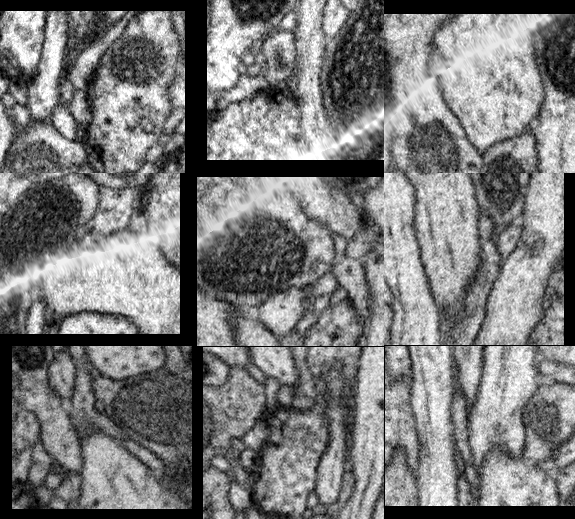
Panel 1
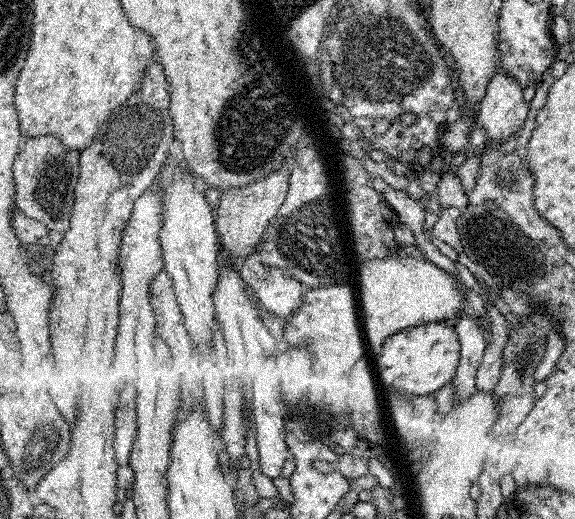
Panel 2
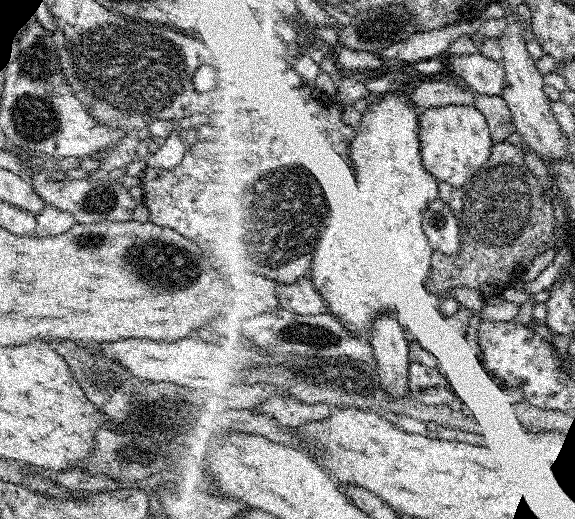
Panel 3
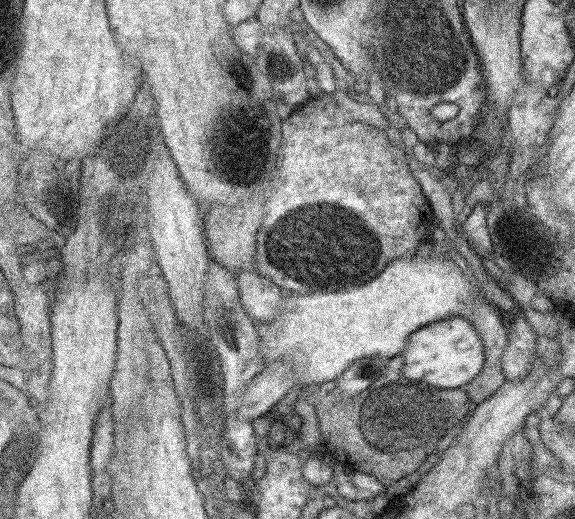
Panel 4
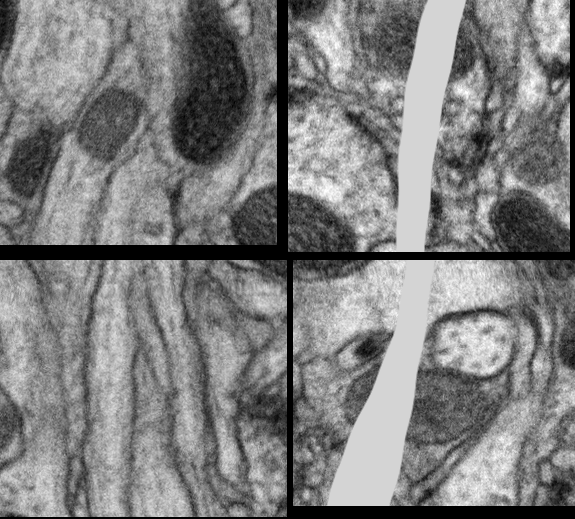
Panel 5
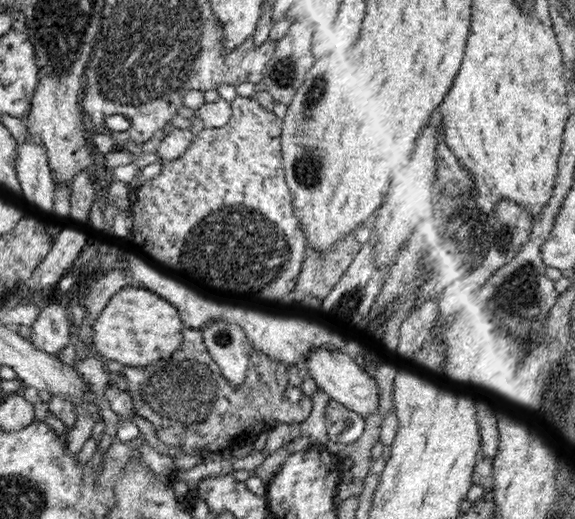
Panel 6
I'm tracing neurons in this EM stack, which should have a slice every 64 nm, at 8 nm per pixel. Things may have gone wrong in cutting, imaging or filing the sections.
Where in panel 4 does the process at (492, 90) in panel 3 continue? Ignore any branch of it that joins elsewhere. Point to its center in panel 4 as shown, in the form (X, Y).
(517, 360)

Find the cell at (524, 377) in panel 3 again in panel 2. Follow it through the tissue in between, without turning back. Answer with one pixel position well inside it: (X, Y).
(318, 491)

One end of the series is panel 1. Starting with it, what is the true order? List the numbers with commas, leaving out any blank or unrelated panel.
1, 5, 2, 4, 3, 6

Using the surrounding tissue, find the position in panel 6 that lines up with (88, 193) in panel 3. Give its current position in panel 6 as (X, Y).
(281, 57)

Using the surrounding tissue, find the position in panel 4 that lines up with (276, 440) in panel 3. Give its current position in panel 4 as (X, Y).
(118, 336)

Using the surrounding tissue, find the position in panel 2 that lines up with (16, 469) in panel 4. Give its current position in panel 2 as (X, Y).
(38, 466)

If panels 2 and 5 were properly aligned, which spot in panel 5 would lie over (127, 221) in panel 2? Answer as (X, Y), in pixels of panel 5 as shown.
(94, 204)

